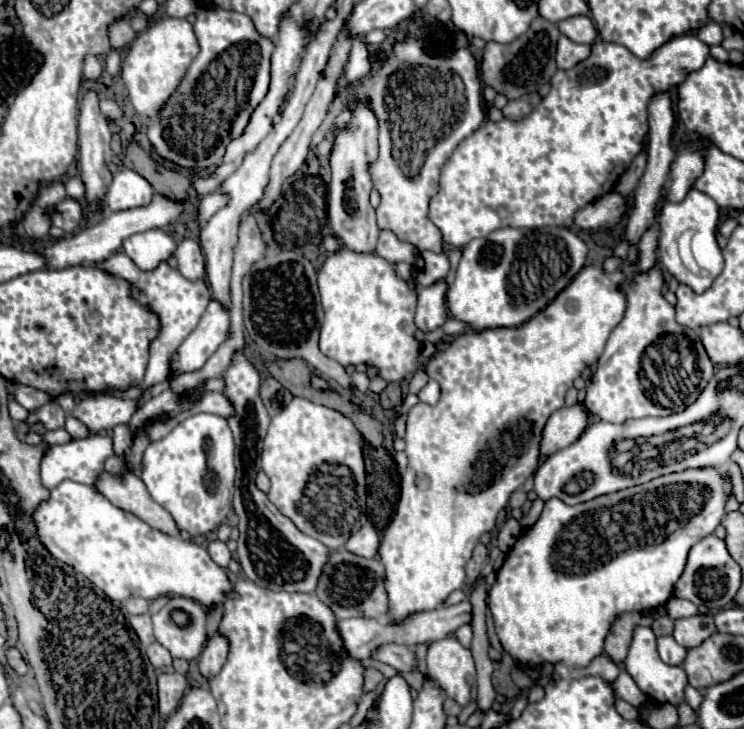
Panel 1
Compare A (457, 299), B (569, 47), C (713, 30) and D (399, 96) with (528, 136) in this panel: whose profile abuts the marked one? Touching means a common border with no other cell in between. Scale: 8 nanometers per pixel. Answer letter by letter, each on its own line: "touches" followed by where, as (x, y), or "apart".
A: touches (517, 227)
B: touches (577, 63)
C: touches (700, 39)
D: touches (438, 186)

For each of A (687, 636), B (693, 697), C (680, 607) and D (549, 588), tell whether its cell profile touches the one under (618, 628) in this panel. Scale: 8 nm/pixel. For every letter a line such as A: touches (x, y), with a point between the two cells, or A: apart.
A: apart
B: apart
C: apart
D: touches (612, 626)

